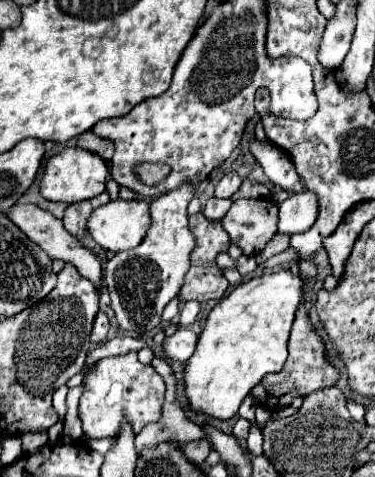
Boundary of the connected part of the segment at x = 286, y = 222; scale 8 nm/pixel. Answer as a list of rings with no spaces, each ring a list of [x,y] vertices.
[[[312,191],[290,195],[280,203],[278,233],[294,235],[308,231],[318,219],[318,195]]]

